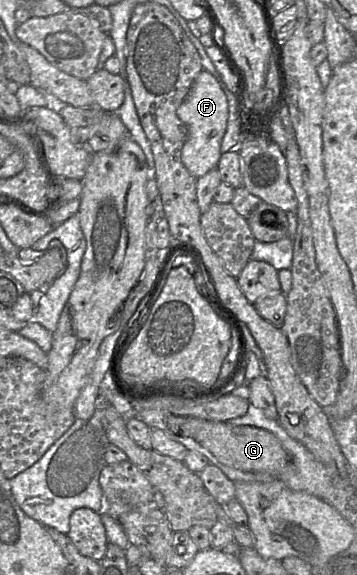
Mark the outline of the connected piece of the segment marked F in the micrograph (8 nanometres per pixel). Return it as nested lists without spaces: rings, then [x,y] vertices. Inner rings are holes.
[[[204,69],[199,72],[176,114],[187,127],[187,140],[181,153],[183,165],[198,179],[217,167],[221,157],[222,139],[228,125],[229,104],[217,79]]]

